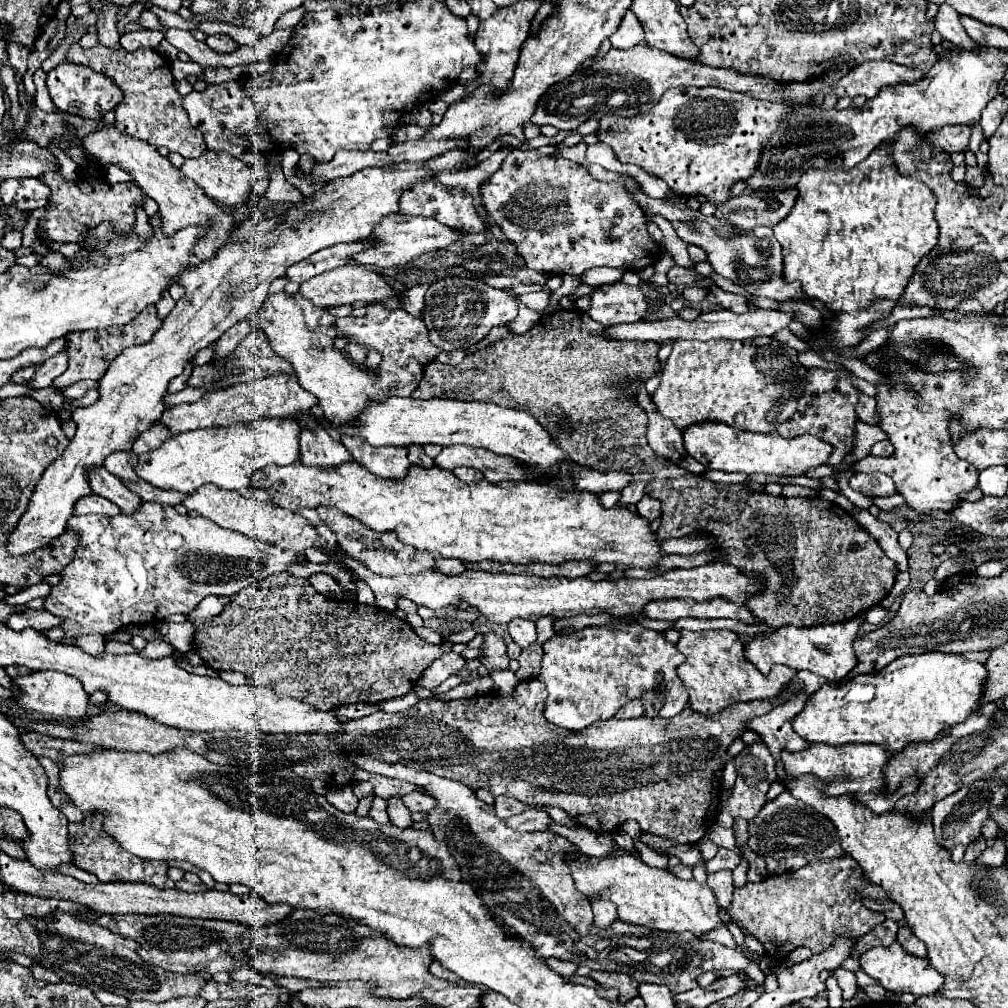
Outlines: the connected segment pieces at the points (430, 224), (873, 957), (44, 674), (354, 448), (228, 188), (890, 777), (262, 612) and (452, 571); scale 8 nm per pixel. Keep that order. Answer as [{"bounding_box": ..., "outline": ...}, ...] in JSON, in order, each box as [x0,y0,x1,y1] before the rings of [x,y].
[{"bounding_box":[354,215,458,267],"outline":[[[390,215],[384,217],[374,231],[370,233],[370,237],[366,237],[366,243],[370,243],[370,249],[364,249],[360,253],[354,255],[356,263],[362,265],[378,265],[378,267],[394,267],[394,265],[404,265],[428,251],[436,251],[442,249],[450,243],[458,241],[458,233],[454,233],[450,227],[434,221],[434,219],[426,219],[426,217],[402,217],[402,215]]]},{"bounding_box":[860,941,944,997],"outline":[[[894,941],[894,943],[888,945],[888,947],[874,947],[874,949],[868,949],[868,951],[860,957],[860,965],[862,965],[862,969],[864,969],[870,977],[878,979],[884,989],[894,991],[894,993],[914,993],[916,997],[922,997],[922,995],[930,995],[930,993],[940,991],[940,987],[942,987],[942,983],[944,983],[944,977],[942,977],[940,971],[936,971],[928,961],[906,953],[898,941]]]},{"bounding_box":[12,671,88,719],"outline":[[[36,671],[36,673],[24,675],[24,677],[14,677],[12,681],[20,691],[16,701],[24,709],[34,709],[38,713],[50,715],[52,719],[66,719],[66,717],[78,719],[86,713],[88,695],[82,689],[80,681],[76,681],[76,677],[70,677],[60,671]]]},{"bounding_box":[340,433,410,479],"outline":[[[340,433],[340,443],[350,451],[350,455],[368,471],[384,479],[402,479],[406,469],[410,467],[408,449],[406,447],[372,447],[370,443],[362,441],[360,437]]]},{"bounding_box":[180,151,250,205],"outline":[[[206,151],[200,159],[186,159],[180,171],[222,205],[242,205],[250,195],[250,167],[228,153]]]},{"bounding_box":[884,703,998,791],"outline":[[[988,703],[982,709],[982,713],[974,713],[974,717],[970,717],[970,721],[966,721],[966,725],[956,725],[954,731],[940,737],[938,741],[910,745],[902,753],[894,755],[890,765],[886,765],[886,769],[884,769],[884,775],[888,781],[888,791],[898,789],[902,777],[910,777],[910,775],[924,777],[930,769],[934,769],[934,765],[938,765],[938,761],[942,759],[946,749],[950,749],[950,745],[954,745],[954,741],[958,737],[962,737],[966,733],[976,733],[978,729],[986,729],[986,721],[990,719],[990,713],[994,713],[994,709],[998,709],[998,705]]]},{"bounding_box":[192,573,444,711],"outline":[[[280,573],[280,575],[272,575],[272,577],[266,577],[264,581],[260,583],[254,583],[250,587],[246,587],[244,591],[236,593],[234,597],[230,597],[230,603],[224,607],[224,611],[216,617],[210,617],[210,619],[194,619],[192,621],[194,625],[194,651],[202,657],[202,661],[214,669],[214,671],[238,671],[242,675],[246,675],[248,683],[252,685],[258,685],[258,687],[270,687],[274,689],[278,695],[286,695],[286,697],[294,697],[298,701],[306,701],[322,711],[332,711],[332,709],[338,709],[342,705],[348,705],[348,703],[382,703],[386,699],[394,699],[394,697],[402,697],[406,693],[410,693],[422,671],[428,669],[436,659],[440,659],[444,655],[442,651],[442,643],[434,645],[434,643],[426,643],[422,641],[418,635],[414,632],[414,629],[398,619],[394,613],[386,613],[384,609],[378,609],[378,607],[368,607],[368,605],[360,605],[356,601],[328,601],[328,597],[320,595],[306,579],[298,579],[290,573]]]},{"bounding_box":[436,555,466,575],"outline":[[[440,555],[436,557],[436,565],[446,575],[460,575],[460,573],[466,571],[464,561],[460,561],[460,559],[446,559],[446,557],[440,557]]]}]

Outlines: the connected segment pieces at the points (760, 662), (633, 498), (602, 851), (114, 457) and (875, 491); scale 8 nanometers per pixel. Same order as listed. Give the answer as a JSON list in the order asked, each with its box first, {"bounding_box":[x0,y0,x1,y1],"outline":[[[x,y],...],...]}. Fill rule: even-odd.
[{"bounding_box":[744,619,862,683],"outline":[[[850,619],[844,623],[818,625],[818,627],[786,625],[786,627],[780,627],[776,633],[772,633],[768,639],[750,641],[744,647],[746,659],[752,665],[756,665],[762,673],[770,673],[772,665],[782,663],[782,665],[792,667],[794,671],[806,669],[806,671],[826,677],[830,683],[842,683],[858,663],[852,645],[856,641],[860,625],[862,625],[862,619]]]},{"bounding_box":[618,483,644,507],"outline":[[[630,483],[628,487],[624,487],[622,491],[620,491],[620,501],[618,501],[618,505],[620,507],[626,507],[626,505],[630,505],[630,503],[638,503],[640,499],[642,499],[642,495],[644,495],[644,483]]]},{"bounding_box":[550,823,614,857],"outline":[[[554,823],[550,827],[550,831],[566,837],[574,845],[578,845],[578,849],[584,855],[590,855],[590,857],[604,857],[614,847],[614,841],[612,841],[610,835],[606,835],[606,833],[594,833],[594,831],[586,829],[586,827],[570,829],[570,827],[562,827],[562,825]]]},{"bounding_box":[102,451,138,481],"outline":[[[116,451],[116,453],[108,455],[102,465],[120,479],[138,481],[138,475],[134,473],[136,463],[138,463],[138,455],[134,451]]]},{"bounding_box":[849,473,896,497],"outline":[[[854,473],[849,479],[850,487],[868,497],[890,497],[896,493],[896,487],[888,475],[882,473]]]}]

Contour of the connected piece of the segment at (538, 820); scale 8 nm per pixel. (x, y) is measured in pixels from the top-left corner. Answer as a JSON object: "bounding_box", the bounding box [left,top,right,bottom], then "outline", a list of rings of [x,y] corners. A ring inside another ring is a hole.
{"bounding_box":[506,807,552,831],"outline":[[[530,807],[526,813],[520,813],[518,817],[510,817],[510,821],[506,823],[518,831],[548,831],[552,819],[548,817],[546,811]]]}

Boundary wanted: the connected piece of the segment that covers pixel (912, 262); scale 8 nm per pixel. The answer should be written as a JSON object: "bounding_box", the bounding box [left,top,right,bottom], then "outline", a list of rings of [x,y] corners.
{"bounding_box":[774,145,938,351],"outline":[[[884,145],[882,149],[876,149],[866,161],[858,163],[856,167],[852,167],[850,171],[842,171],[842,169],[808,169],[800,183],[798,183],[798,199],[796,199],[796,205],[794,209],[790,211],[790,215],[786,219],[782,219],[776,227],[774,227],[774,235],[776,239],[780,241],[782,245],[782,255],[784,255],[784,279],[786,281],[800,281],[802,283],[802,293],[806,295],[806,299],[816,299],[816,301],[822,301],[826,305],[826,309],[830,309],[832,317],[830,319],[824,319],[824,327],[822,329],[808,329],[810,335],[816,339],[816,343],[824,349],[832,349],[836,347],[838,351],[846,349],[846,347],[858,347],[864,339],[866,339],[866,333],[864,329],[876,321],[882,321],[882,319],[888,319],[892,309],[898,305],[916,265],[920,263],[920,259],[924,255],[928,255],[936,243],[938,243],[938,223],[934,219],[934,195],[932,191],[920,183],[920,181],[912,181],[908,177],[902,177],[894,165],[894,159],[892,159],[892,153],[890,153],[890,145]]]}

